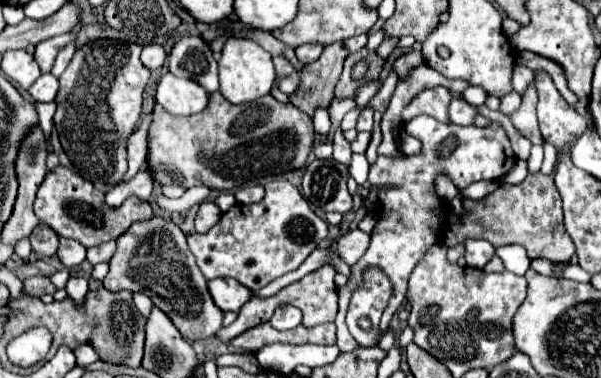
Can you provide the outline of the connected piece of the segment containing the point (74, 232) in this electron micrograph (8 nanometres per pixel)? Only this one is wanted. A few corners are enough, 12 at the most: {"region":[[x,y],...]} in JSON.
{"region":[[58,165],[36,193],[34,213],[86,247],[118,239],[150,219],[148,201],[120,209]]}

